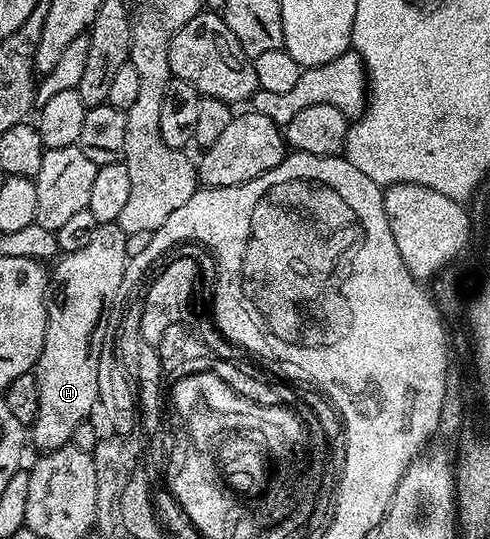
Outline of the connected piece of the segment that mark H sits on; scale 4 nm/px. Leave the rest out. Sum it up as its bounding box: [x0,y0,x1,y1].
[30,223,130,453]

